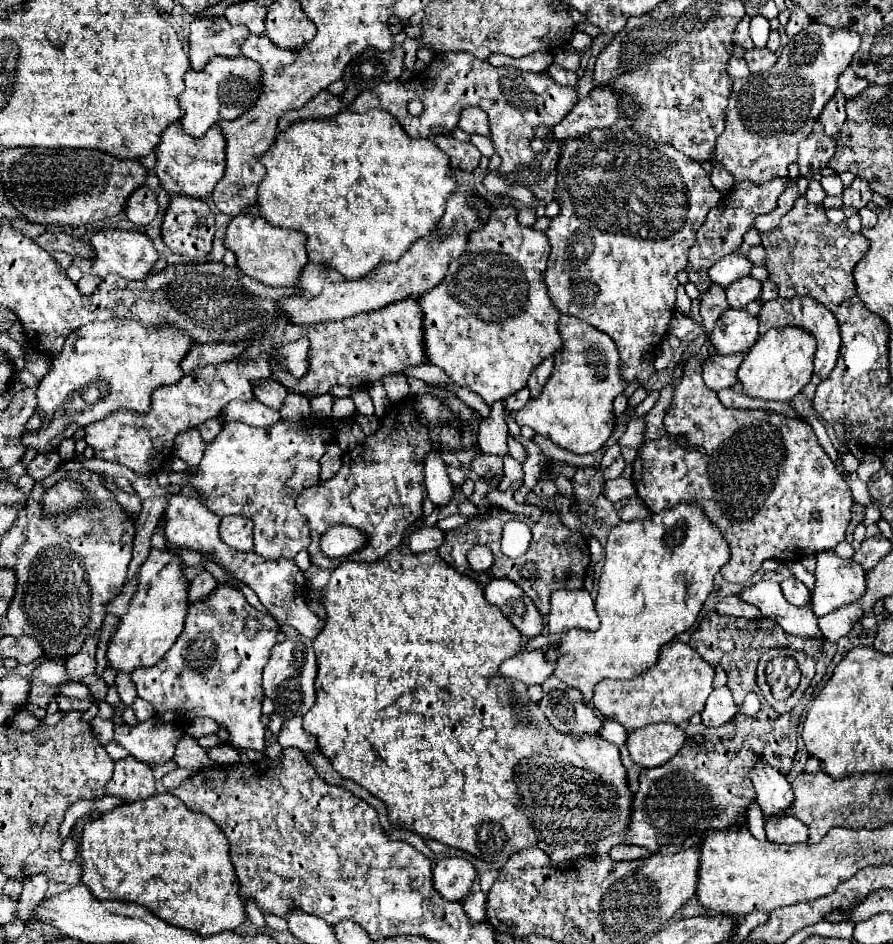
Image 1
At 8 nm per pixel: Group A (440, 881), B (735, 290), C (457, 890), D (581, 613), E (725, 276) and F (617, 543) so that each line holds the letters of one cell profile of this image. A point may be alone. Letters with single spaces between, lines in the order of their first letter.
A C
B
D
E
F

